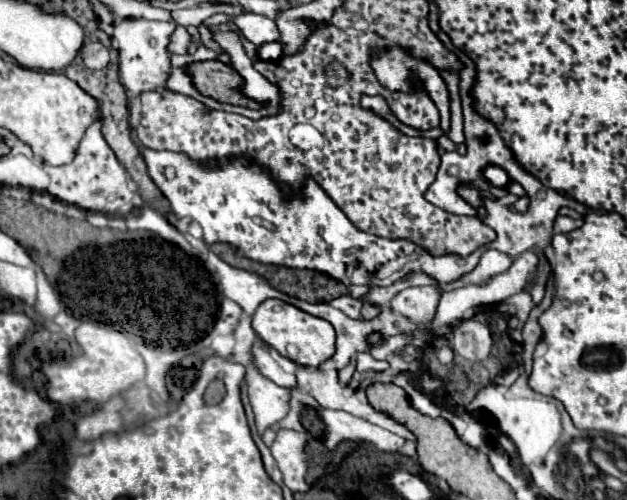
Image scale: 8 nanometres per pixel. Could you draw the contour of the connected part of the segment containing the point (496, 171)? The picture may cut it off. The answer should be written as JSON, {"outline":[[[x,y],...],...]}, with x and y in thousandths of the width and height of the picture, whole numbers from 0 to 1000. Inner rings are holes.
{"outline":[[[775,332],[772,352],[775,352],[775,360],[778,360],[781,368],[788,368],[788,372],[794,372],[794,376],[801,376],[801,372],[807,372],[807,368],[813,364],[807,340],[801,340],[797,332]]]}

